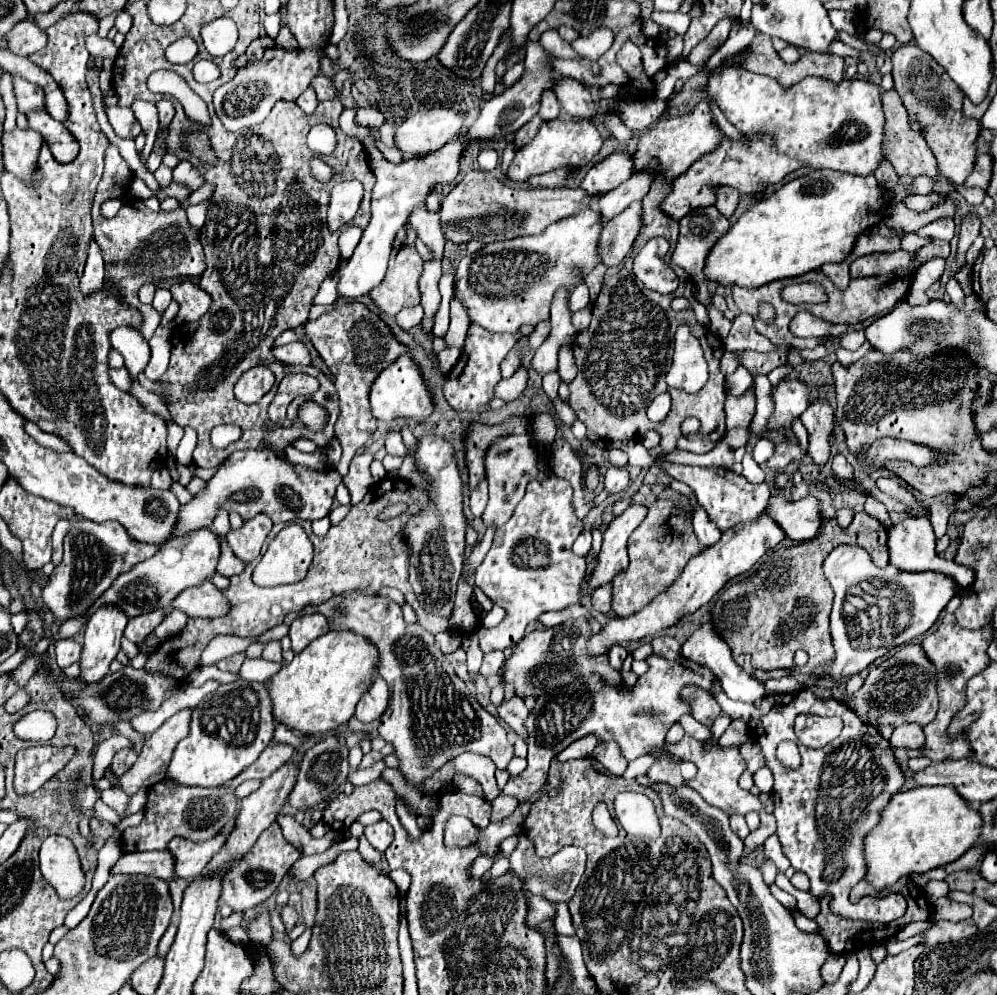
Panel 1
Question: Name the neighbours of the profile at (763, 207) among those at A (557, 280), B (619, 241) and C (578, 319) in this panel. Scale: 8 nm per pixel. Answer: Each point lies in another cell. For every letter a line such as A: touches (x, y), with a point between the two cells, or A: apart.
A: apart
B: apart
C: apart

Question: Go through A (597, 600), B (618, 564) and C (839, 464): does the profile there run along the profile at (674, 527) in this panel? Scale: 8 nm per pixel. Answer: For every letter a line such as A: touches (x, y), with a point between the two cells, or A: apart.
A: touches (611, 600)
B: touches (627, 546)
C: apart

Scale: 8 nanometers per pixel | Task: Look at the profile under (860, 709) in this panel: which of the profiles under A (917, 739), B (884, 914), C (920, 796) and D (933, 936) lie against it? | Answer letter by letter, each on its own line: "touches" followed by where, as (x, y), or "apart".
A: touches (909, 722)
B: touches (858, 716)
C: apart
D: apart

